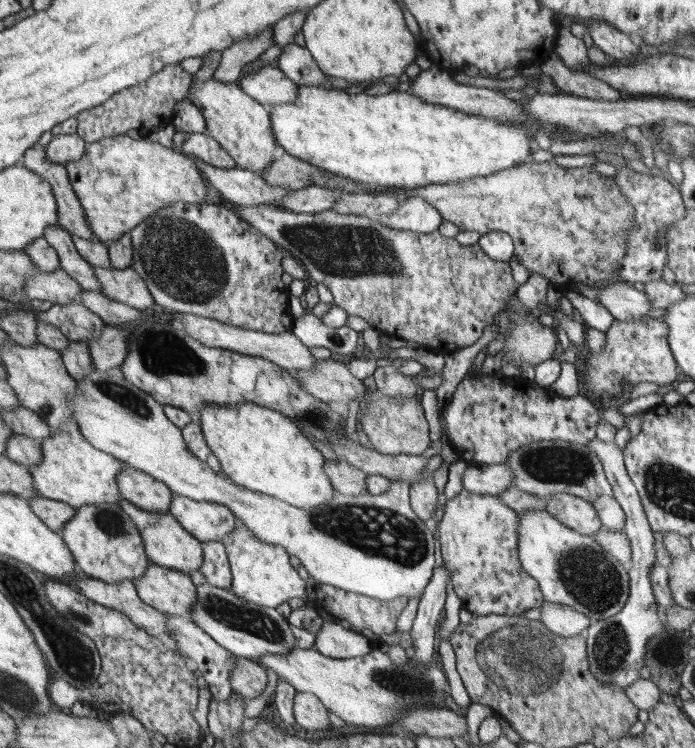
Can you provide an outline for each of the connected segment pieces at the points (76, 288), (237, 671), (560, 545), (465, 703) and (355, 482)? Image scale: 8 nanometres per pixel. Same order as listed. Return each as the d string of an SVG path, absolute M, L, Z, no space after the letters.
M55 270L49 274L35 274L27 278L27 286L23 286L23 296L25 302L29 300L41 300L47 304L59 304L67 306L77 302L81 294L81 286L67 276L63 270Z
M235 656L235 668L231 672L233 692L239 692L243 698L253 700L263 692L265 686L267 686L267 674L263 666L259 666L255 660Z
M519 512L519 560L525 570L537 584L543 594L543 600L571 606L575 612L587 616L591 622L599 622L619 614L629 598L629 574L623 570L623 564L613 558L611 552L603 550L601 544L595 542L593 536L583 536L547 512Z
M441 638L441 644L439 644L439 656L441 656L441 664L443 664L443 672L445 672L445 680L447 680L447 686L449 686L449 696L451 700L455 702L457 708L469 708L471 700L469 700L469 694L463 686L463 680L457 672L457 666L455 666L455 652L451 648L451 642L447 642L445 638Z
M327 460L325 466L327 476L331 478L333 488L339 492L339 496L351 496L351 494L367 494L367 476L359 468L347 466L337 460L337 464Z

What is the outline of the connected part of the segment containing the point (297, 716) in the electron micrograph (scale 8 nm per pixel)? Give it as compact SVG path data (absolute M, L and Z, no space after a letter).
M297 692L293 696L293 720L307 732L323 732L329 730L329 718L323 704L315 698L315 694Z

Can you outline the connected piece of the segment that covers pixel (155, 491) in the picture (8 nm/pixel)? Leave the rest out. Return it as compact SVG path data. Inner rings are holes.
M127 466L119 472L117 484L123 500L129 502L131 506L143 512L171 512L173 492L163 482L151 478L149 474Z

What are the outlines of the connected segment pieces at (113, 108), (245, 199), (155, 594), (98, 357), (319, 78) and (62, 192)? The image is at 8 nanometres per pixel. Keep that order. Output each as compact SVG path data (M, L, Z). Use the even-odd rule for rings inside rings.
M177 64L165 66L159 74L153 74L147 82L135 84L127 90L121 90L111 100L107 100L103 106L83 110L79 116L75 116L75 120L77 120L77 132L75 134L81 136L85 140L85 144L93 144L93 142L99 142L103 138L125 136L125 132L131 128L137 128L141 132L149 132L157 126L169 124L173 104L177 104L179 100L183 100L185 94L189 94L193 80L195 80L193 74L187 74L181 66L177 66ZM165 112L167 112L167 120L163 120Z
M181 150L187 158L191 158L203 178L207 178L209 186L213 186L217 192L221 192L221 198L227 204L237 204L237 206L259 206L259 204L269 204L275 206L283 198L289 196L289 190L271 186L269 182L263 180L261 174L253 174L249 170L233 166L231 170L227 168L215 168L193 154L187 154Z
M151 562L147 572L131 582L135 584L139 598L143 598L145 604L163 614L175 614L187 620L191 618L199 592L197 586L193 586L189 580L189 574Z
M107 326L97 340L87 340L91 366L95 372L107 372L121 366L127 358L127 334L121 326Z
M295 42L283 48L283 54L277 58L277 66L295 84L321 86L327 90L335 88L333 82L325 80L325 74L319 70L311 52L307 48L299 48Z
M35 144L31 150L23 154L23 160L19 162L23 168L43 176L55 194L57 202L57 214L59 222L57 226L63 228L69 236L81 238L81 240L95 240L95 236L89 232L89 226L85 222L85 210L79 202L79 198L73 192L73 186L69 184L67 168L59 166L57 162L49 162L45 156L45 148Z

